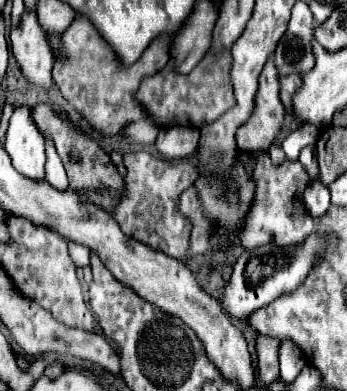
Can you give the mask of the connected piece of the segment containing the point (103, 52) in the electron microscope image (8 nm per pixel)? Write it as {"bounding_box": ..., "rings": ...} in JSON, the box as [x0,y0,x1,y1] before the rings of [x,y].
{"bounding_box":[53,16,171,136],"rings":[[[77,16],[73,24],[61,34],[61,52],[53,66],[53,82],[61,90],[63,98],[103,136],[115,136],[129,122],[147,118],[143,104],[135,98],[139,84],[145,76],[157,74],[169,60],[171,38],[161,36],[141,54],[141,58],[129,68],[121,68],[117,56],[107,42],[95,32],[93,24],[85,16]]]}

